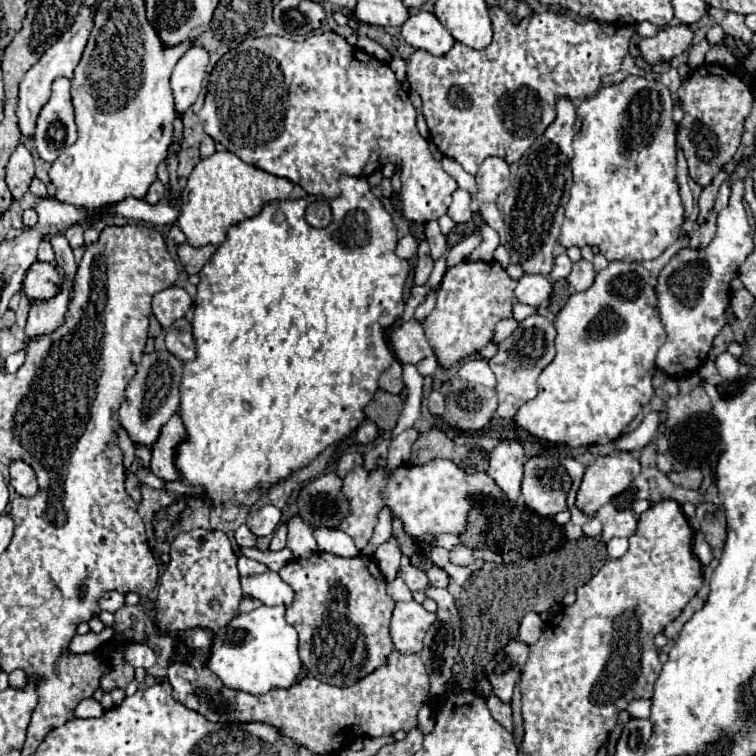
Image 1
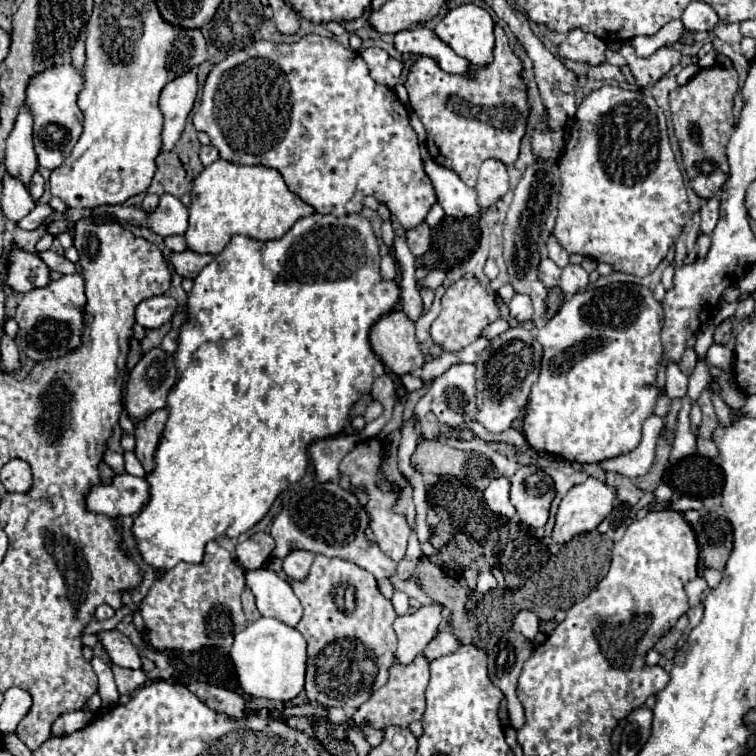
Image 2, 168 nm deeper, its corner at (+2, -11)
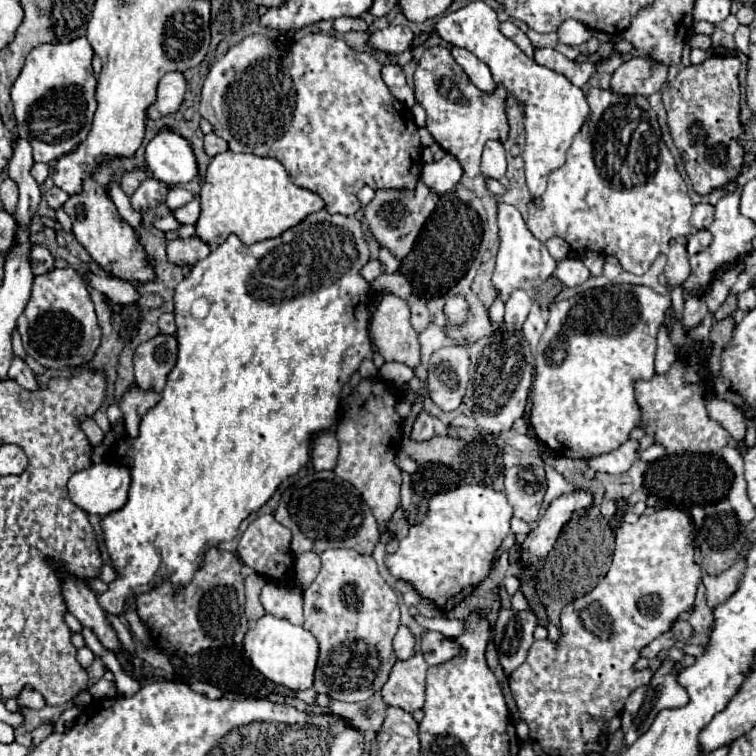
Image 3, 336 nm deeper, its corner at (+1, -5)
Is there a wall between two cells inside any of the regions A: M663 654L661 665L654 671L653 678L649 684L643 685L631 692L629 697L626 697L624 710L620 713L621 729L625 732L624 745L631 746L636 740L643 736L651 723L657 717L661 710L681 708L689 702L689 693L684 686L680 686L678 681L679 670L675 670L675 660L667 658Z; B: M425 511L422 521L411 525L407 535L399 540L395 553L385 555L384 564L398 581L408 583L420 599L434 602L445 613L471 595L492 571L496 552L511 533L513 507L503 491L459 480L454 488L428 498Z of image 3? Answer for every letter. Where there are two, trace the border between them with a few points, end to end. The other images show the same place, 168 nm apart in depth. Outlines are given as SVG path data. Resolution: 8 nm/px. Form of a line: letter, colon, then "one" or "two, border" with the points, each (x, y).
A: one
B: one

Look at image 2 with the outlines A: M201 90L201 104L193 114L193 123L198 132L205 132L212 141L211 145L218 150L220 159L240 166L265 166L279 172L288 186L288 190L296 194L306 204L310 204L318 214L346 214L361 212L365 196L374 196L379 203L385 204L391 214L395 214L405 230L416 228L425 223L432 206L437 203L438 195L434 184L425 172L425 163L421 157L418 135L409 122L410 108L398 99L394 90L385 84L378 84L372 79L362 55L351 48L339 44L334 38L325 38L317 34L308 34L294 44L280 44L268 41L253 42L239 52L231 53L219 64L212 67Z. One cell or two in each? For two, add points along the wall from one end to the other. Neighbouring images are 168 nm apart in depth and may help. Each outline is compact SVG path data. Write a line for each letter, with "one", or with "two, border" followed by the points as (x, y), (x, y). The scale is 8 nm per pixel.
A: one

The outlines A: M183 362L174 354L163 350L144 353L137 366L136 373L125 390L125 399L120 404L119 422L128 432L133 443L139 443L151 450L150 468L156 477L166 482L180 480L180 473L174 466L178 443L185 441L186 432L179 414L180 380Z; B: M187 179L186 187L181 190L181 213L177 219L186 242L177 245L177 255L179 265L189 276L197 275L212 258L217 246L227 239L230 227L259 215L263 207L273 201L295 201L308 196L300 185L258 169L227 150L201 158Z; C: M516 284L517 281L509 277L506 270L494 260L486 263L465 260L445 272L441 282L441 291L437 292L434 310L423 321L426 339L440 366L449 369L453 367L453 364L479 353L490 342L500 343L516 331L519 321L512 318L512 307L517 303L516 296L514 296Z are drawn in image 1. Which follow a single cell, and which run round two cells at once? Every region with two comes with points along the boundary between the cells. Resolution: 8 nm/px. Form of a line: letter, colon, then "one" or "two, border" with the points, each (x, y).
A: two, border (178, 412), (174, 412), (159, 428), (159, 434), (150, 449)
B: two, border (186, 242), (193, 246), (203, 246), (210, 243), (216, 246)
C: two, border (511, 318), (502, 318), (493, 327), (492, 341)

